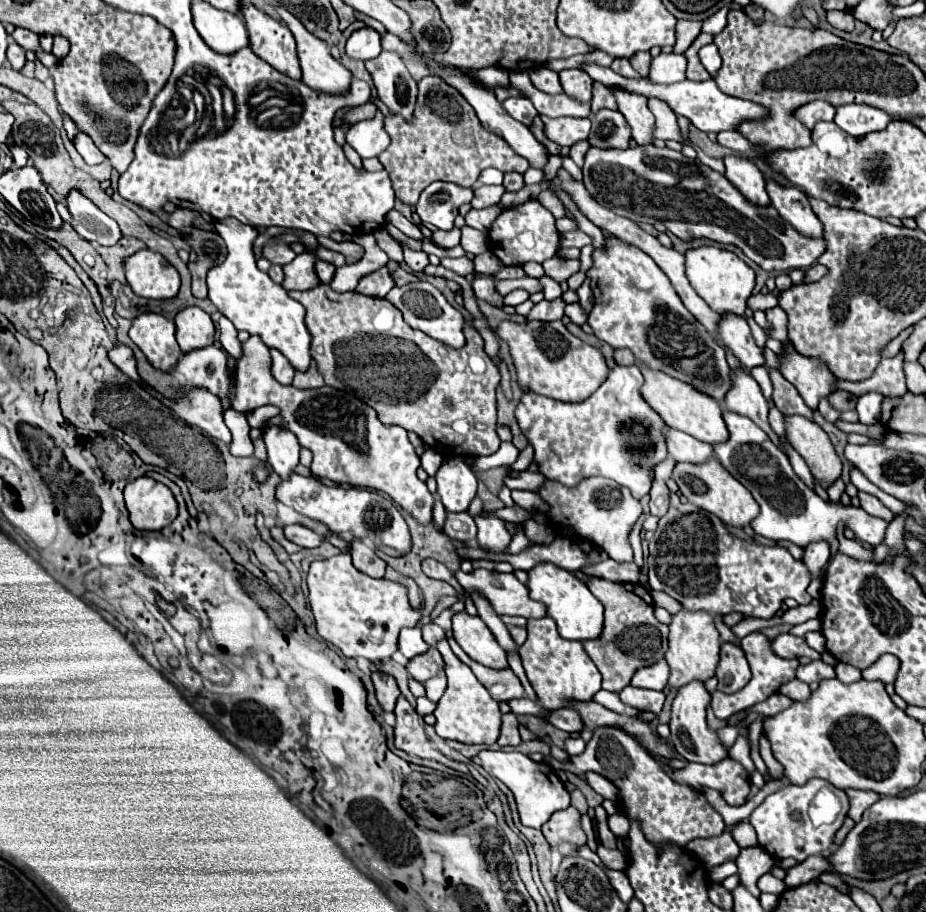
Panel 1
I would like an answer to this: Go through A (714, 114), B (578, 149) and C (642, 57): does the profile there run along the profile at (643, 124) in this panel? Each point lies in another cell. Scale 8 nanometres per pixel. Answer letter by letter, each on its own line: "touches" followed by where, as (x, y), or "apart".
A: touches (632, 93)
B: apart
C: apart

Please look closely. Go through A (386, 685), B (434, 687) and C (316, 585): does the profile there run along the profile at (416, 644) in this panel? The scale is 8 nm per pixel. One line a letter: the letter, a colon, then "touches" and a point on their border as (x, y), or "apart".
A: apart
B: apart
C: touches (399, 633)

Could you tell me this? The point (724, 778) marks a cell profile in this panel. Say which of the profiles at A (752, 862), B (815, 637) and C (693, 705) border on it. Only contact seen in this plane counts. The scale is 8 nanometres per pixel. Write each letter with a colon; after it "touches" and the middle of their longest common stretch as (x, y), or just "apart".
A: apart
B: apart
C: touches (708, 765)

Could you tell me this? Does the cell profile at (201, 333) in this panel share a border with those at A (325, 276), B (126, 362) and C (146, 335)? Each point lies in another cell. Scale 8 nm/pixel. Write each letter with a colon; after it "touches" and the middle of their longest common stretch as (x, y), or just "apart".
A: apart
B: apart
C: touches (175, 337)

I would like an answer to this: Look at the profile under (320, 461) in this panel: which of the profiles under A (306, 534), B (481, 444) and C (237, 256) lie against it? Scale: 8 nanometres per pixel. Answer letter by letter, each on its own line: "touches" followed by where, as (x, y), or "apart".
A: apart
B: touches (369, 406)
C: touches (261, 340)

